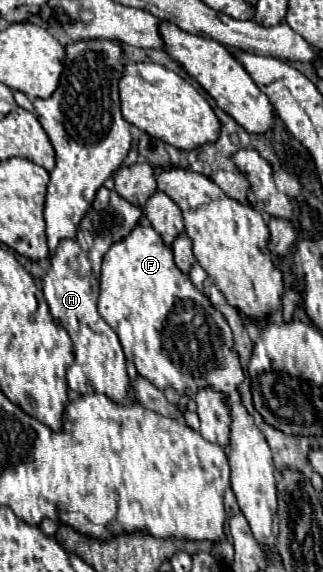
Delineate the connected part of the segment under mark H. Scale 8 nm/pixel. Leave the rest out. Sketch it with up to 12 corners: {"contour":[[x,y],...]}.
{"contour":[[101,186],[43,278],[75,344],[79,394],[129,392],[119,338],[97,312],[101,262],[143,210]]}

